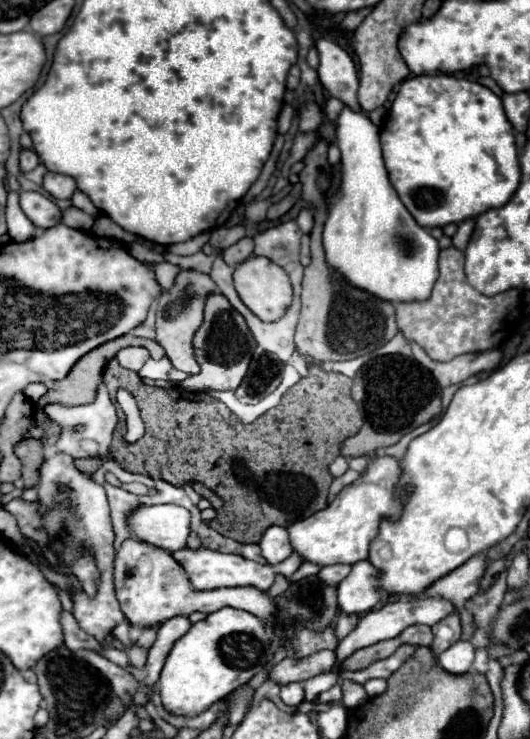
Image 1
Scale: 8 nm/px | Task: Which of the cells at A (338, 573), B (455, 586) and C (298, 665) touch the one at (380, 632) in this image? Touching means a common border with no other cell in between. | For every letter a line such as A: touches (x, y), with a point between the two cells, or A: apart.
A: apart
B: touches (441, 598)
C: touches (336, 658)

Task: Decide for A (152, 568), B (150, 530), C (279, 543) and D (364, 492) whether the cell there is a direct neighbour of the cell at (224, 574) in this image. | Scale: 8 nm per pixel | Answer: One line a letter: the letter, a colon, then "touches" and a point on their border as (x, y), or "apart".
A: touches (212, 588)
B: touches (179, 549)
C: touches (282, 560)
D: touches (300, 554)

